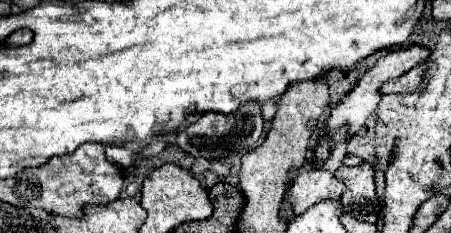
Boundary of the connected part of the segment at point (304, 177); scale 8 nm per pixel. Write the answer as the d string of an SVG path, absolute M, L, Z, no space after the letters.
M325 168L301 172L291 186L291 206L295 216L303 214L319 200L339 200L345 186Z

